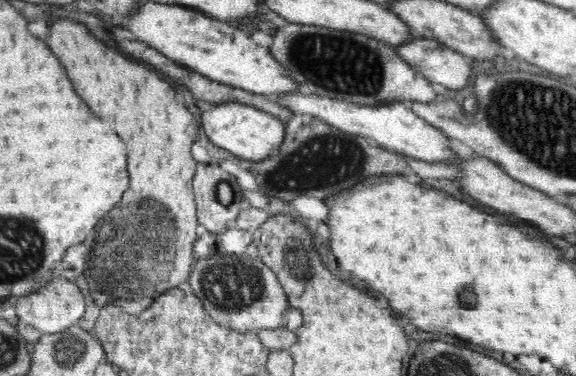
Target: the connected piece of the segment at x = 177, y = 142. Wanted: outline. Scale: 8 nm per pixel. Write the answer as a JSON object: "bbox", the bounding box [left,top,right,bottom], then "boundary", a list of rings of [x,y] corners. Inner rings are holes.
{"bbox":[47,19,200,311],"boundary":[[[59,19],[51,25],[47,43],[65,65],[79,97],[91,107],[91,111],[95,111],[95,115],[99,115],[99,119],[105,119],[111,128],[115,127],[115,132],[127,147],[131,187],[115,205],[115,211],[103,219],[103,235],[93,239],[95,243],[83,243],[83,247],[87,247],[84,267],[87,269],[87,287],[99,307],[111,301],[123,307],[123,311],[139,311],[139,307],[147,307],[147,299],[151,299],[151,295],[184,287],[191,274],[194,259],[192,244],[197,240],[197,226],[200,224],[192,193],[192,179],[198,161],[190,149],[197,142],[199,125],[193,120],[193,114],[177,101],[175,90],[167,82],[144,66],[111,51],[109,45],[103,47],[103,43],[99,43],[83,24],[73,19]]]}

